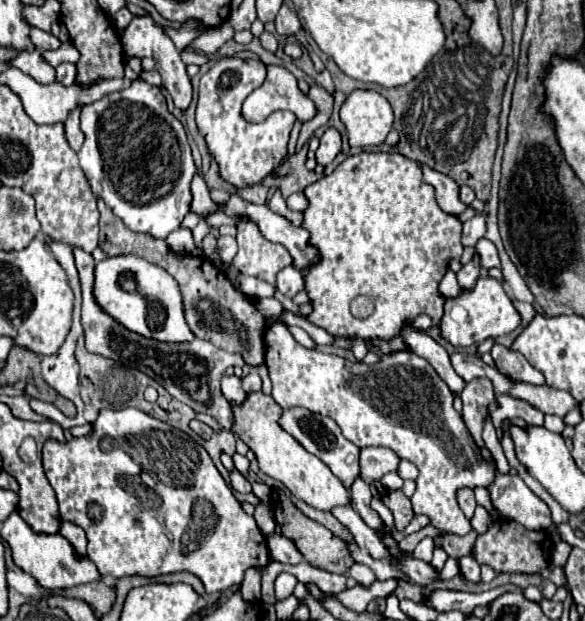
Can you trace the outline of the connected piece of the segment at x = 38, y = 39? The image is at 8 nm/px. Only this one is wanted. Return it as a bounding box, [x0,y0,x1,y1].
[30,28,60,50]

